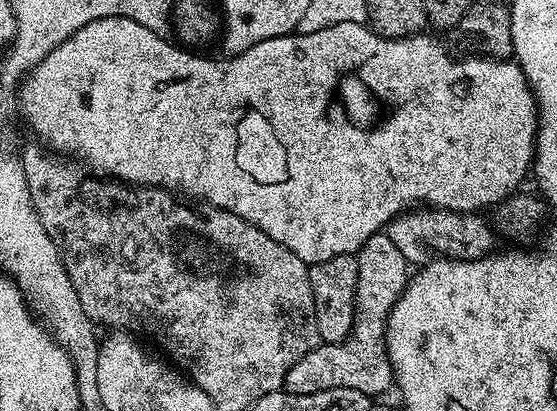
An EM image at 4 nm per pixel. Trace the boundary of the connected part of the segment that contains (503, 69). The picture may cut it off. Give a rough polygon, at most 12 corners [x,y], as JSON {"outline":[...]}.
{"outline":[[337,23],[224,61],[81,27],[50,152],[310,267],[535,156],[523,68]]}

